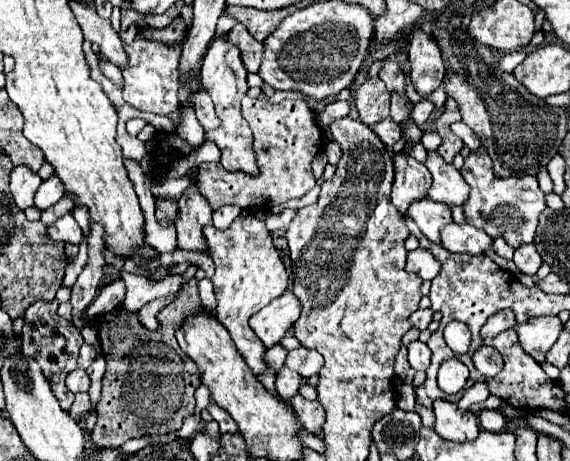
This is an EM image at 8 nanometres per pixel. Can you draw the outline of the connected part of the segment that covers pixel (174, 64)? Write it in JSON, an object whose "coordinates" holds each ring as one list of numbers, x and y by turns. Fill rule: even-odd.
{"coordinates":[[136,20,134,26,136,26,134,42,124,44,124,52,128,56,128,64,126,68,122,68,124,100,138,110,148,110,154,114,168,116,178,110,178,64,180,64,182,44,166,46,144,38,142,30,148,28,144,20]]}

